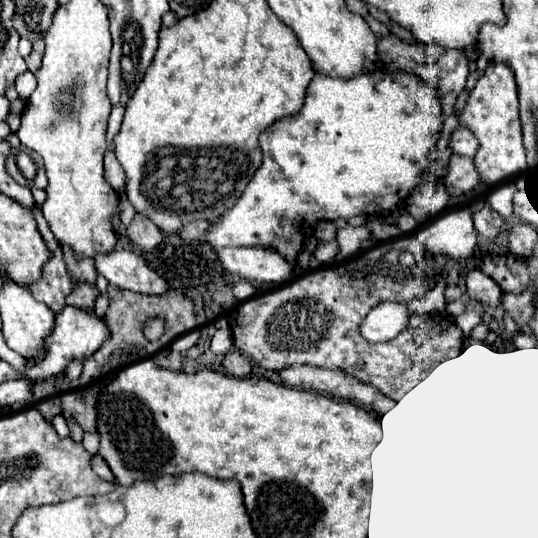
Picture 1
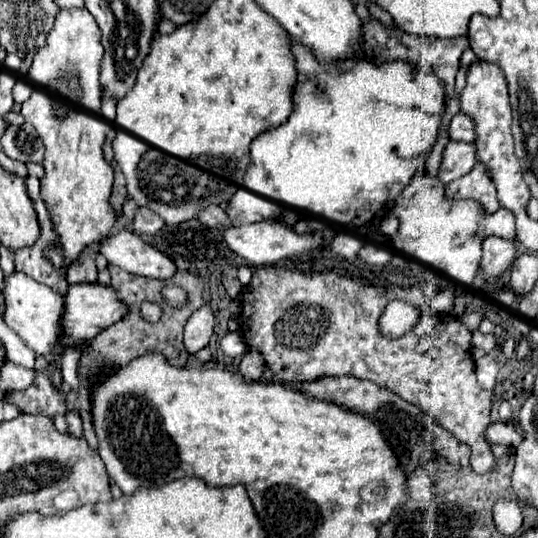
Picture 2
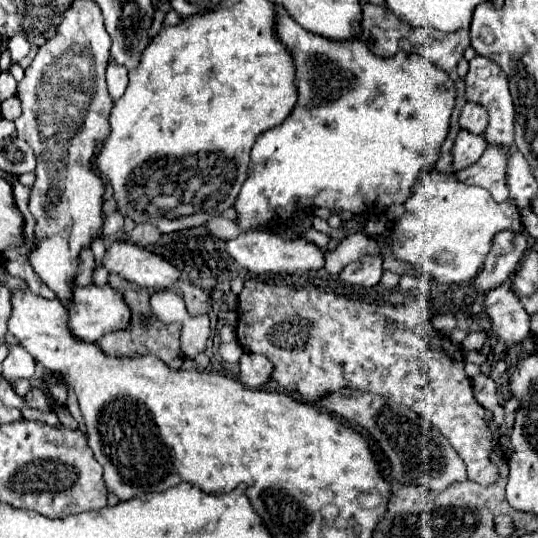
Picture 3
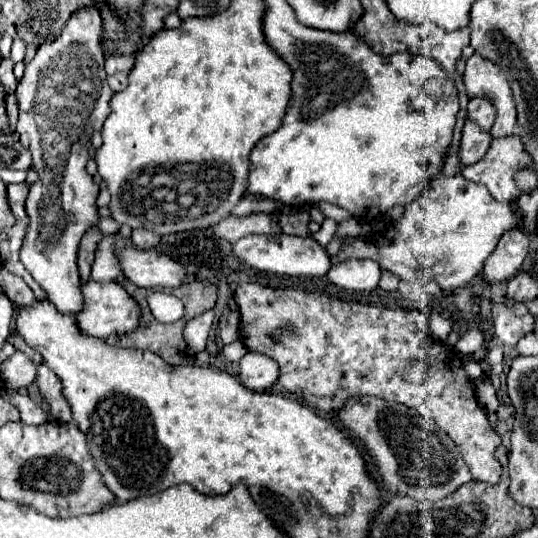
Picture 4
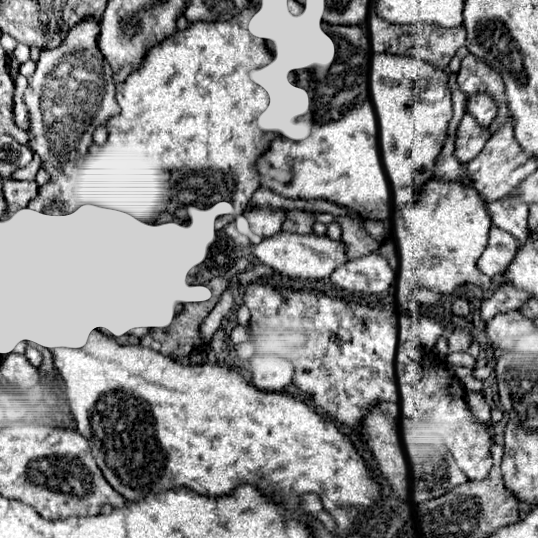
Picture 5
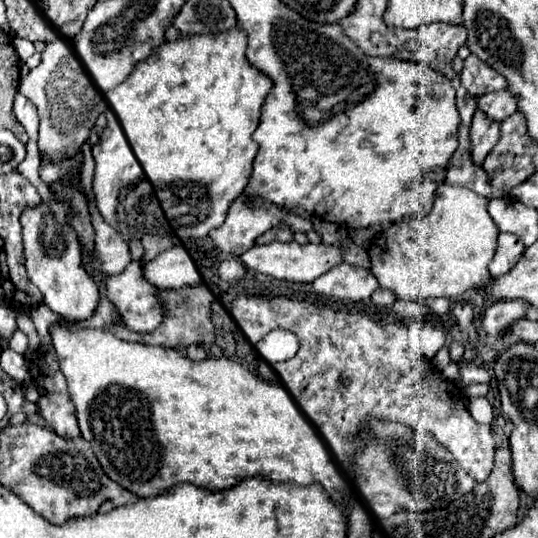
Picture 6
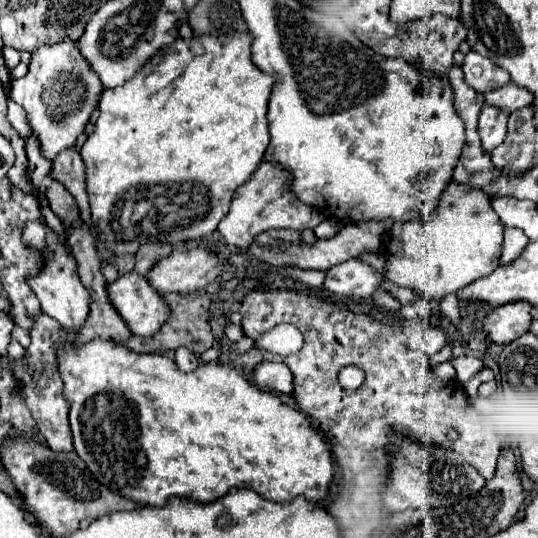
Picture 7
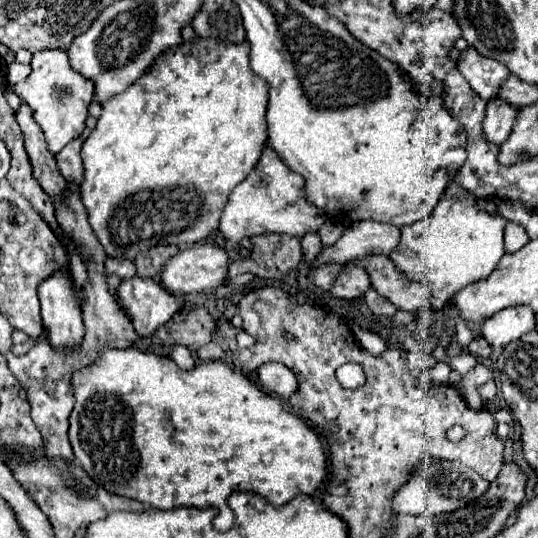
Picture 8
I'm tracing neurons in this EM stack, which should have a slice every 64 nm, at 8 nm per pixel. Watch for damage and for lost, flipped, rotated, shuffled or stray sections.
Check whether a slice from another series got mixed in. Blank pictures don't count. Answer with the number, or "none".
none

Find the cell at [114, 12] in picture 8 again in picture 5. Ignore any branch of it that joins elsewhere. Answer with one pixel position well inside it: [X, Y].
[134, 22]

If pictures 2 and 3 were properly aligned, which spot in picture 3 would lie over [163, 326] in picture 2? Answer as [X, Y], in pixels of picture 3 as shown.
[158, 334]

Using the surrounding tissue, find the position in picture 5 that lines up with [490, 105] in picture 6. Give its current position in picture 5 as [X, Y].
[486, 103]

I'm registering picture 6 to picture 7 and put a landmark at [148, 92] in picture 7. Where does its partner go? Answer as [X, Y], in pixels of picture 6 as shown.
[139, 99]

